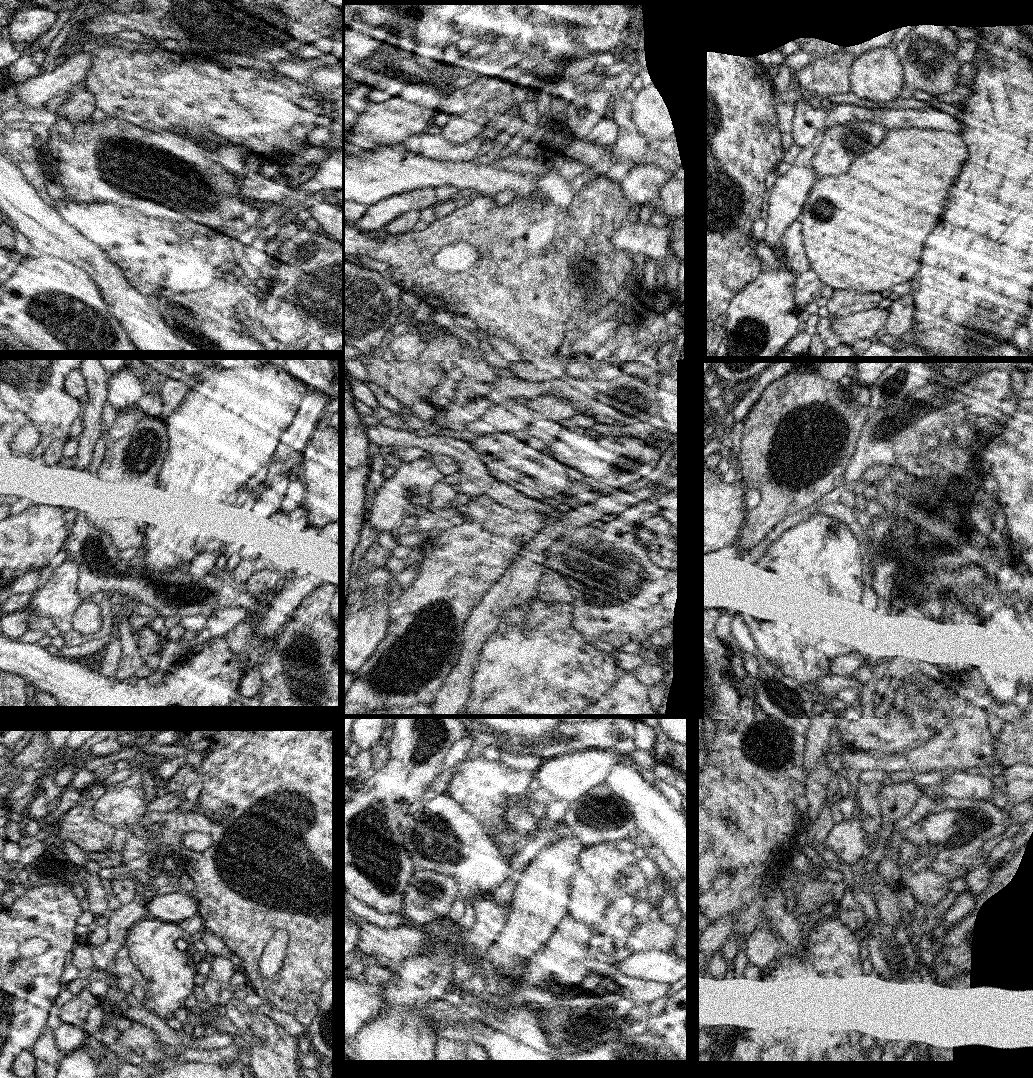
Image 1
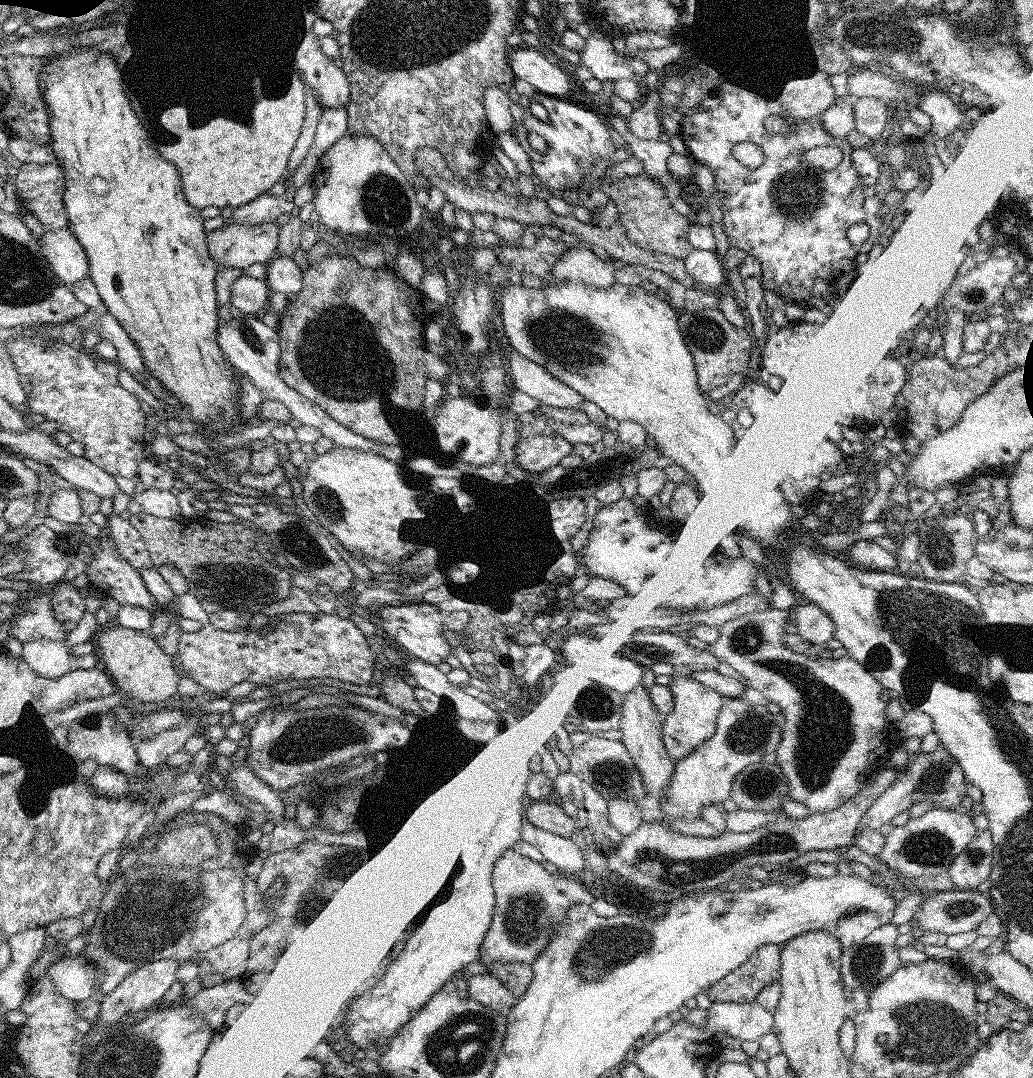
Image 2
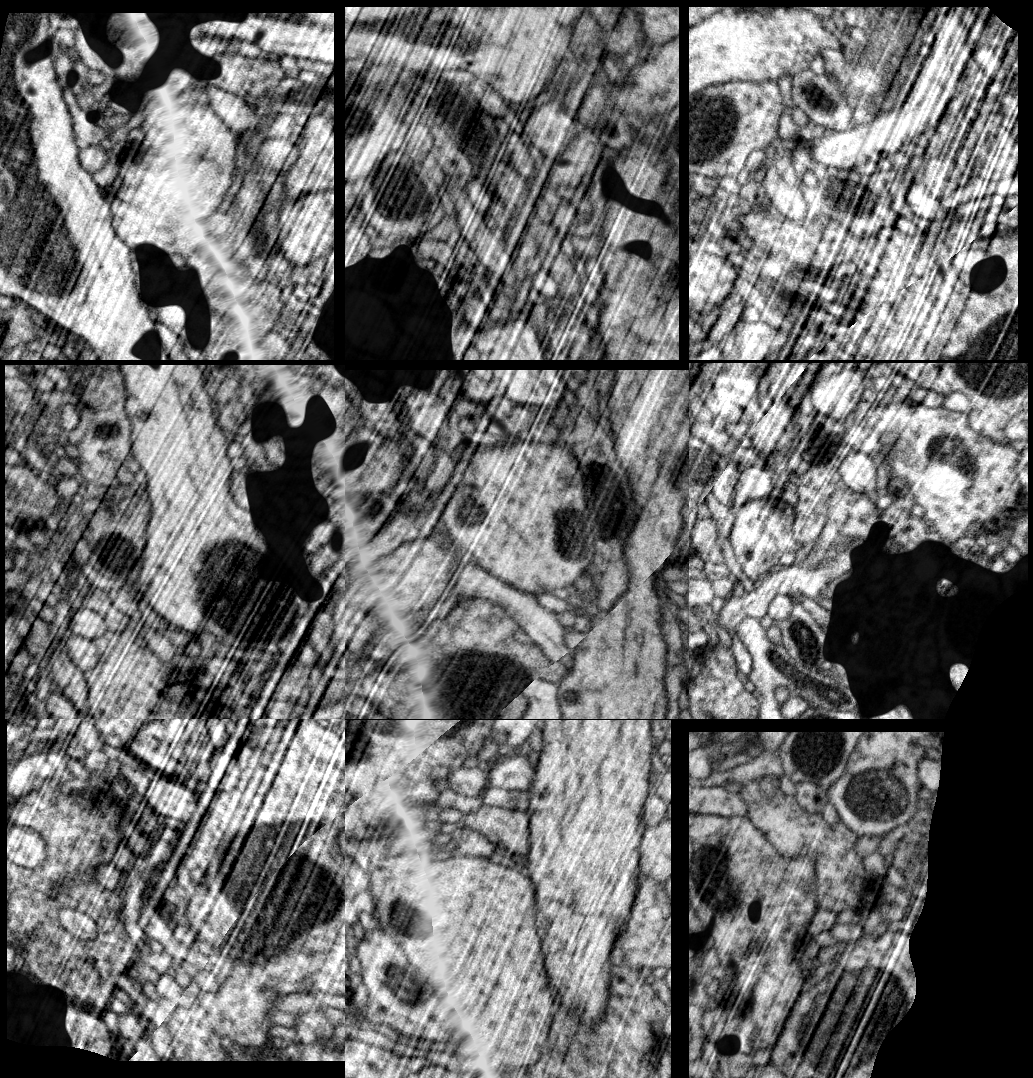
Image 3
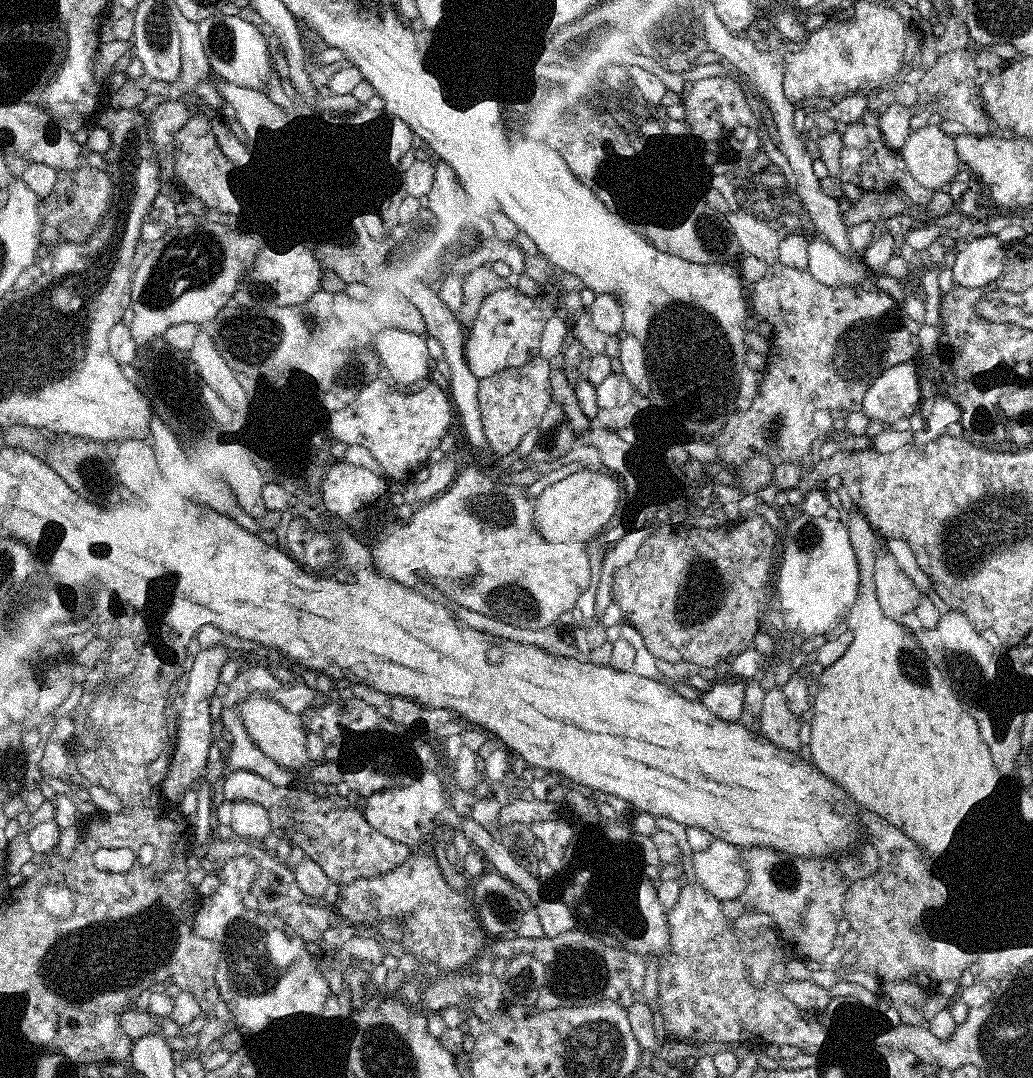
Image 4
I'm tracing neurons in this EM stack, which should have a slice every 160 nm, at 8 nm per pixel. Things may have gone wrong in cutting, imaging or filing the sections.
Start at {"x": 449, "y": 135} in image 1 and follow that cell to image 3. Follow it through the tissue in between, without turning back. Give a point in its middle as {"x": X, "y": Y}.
{"x": 859, "y": 472}

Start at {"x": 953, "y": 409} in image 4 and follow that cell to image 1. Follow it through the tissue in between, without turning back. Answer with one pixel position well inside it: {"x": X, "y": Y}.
{"x": 174, "y": 908}

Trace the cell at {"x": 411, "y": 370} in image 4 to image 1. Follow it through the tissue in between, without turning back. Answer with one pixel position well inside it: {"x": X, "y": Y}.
{"x": 567, "y": 775}

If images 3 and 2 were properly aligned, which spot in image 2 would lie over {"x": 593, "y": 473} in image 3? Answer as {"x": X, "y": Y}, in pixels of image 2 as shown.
{"x": 330, "y": 566}

